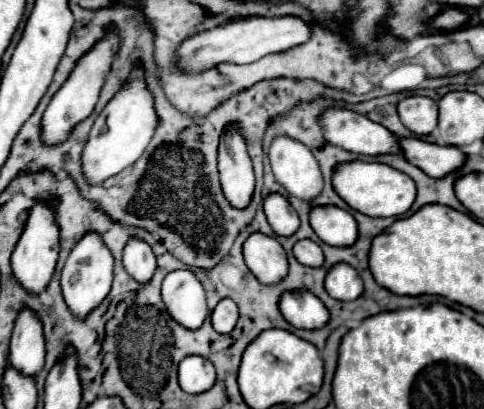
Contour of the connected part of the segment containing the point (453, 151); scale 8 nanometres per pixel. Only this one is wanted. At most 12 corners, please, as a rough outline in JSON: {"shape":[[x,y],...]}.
{"shape":[[398,139],[400,155],[430,177],[462,167],[458,147]]}

